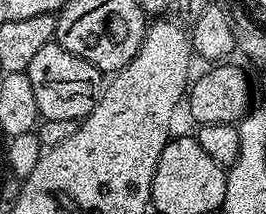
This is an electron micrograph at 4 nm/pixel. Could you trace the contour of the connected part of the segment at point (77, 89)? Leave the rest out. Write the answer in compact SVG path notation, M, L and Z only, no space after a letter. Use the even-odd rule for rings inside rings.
M56 43L40 47L40 52L28 63L25 73L32 83L32 92L36 94L36 107L45 120L79 119L88 116L102 98L104 75L92 63L64 51Z

